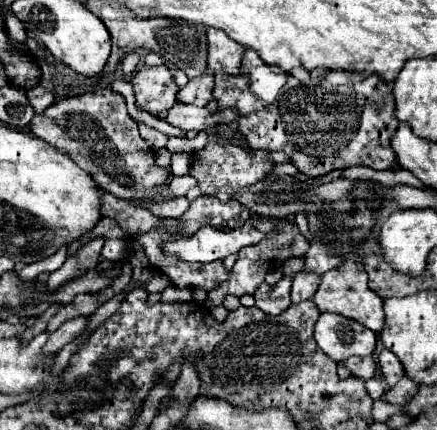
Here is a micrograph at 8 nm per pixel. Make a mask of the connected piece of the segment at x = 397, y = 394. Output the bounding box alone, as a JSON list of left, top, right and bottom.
[385,377,419,405]

